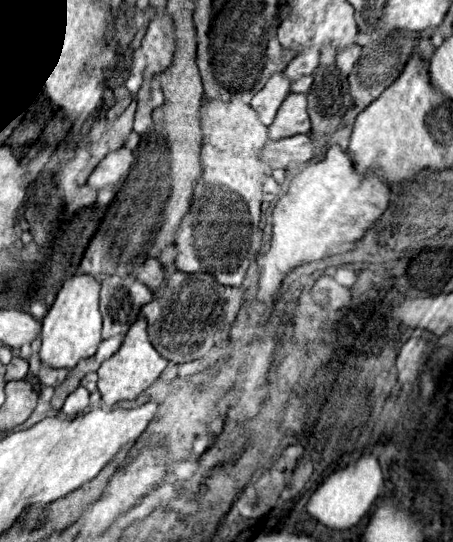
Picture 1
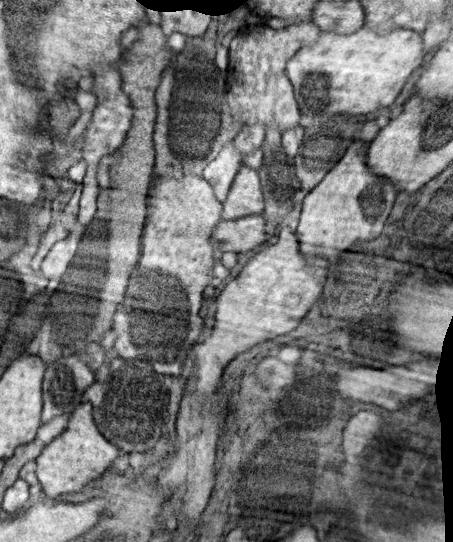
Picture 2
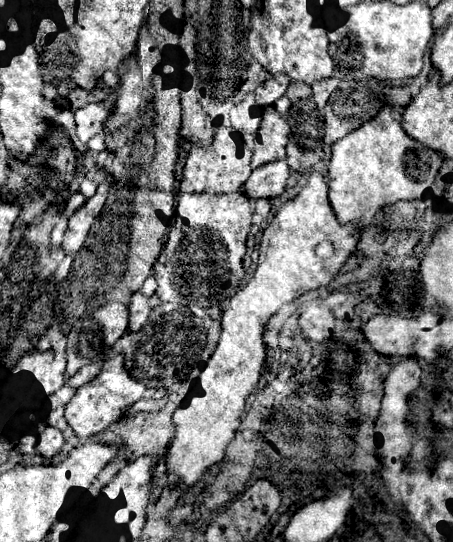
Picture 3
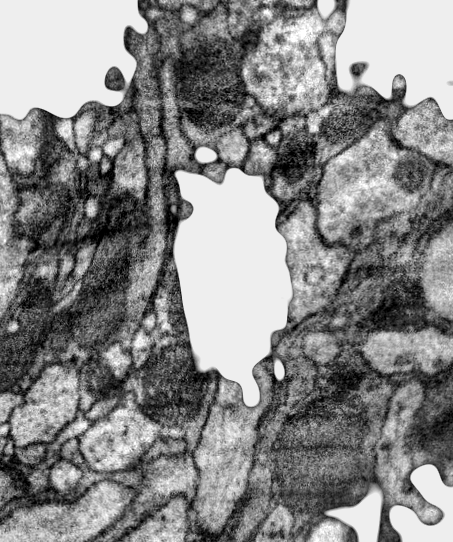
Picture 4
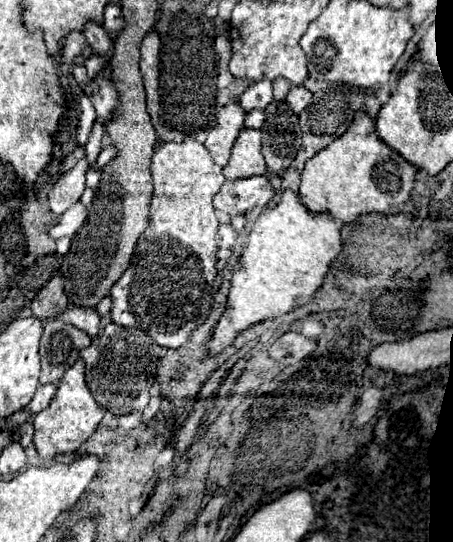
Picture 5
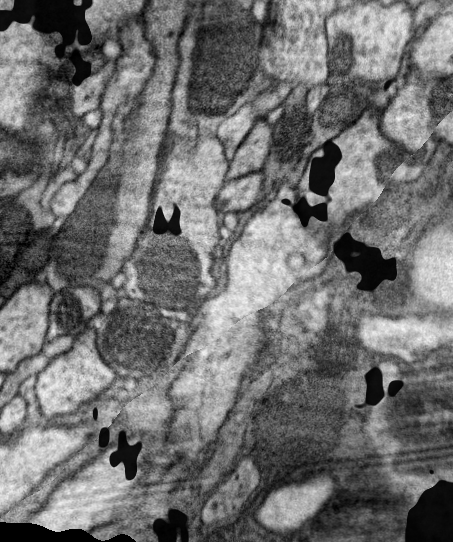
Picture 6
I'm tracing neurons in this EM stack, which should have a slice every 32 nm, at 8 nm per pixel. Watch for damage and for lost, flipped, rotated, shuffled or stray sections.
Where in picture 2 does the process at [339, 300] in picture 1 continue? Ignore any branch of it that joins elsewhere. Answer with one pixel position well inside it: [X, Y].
[276, 376]

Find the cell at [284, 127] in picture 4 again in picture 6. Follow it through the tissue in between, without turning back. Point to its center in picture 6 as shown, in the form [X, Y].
[298, 95]

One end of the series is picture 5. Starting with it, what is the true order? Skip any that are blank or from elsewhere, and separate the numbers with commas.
5, 1, 2, 6, 3, 4

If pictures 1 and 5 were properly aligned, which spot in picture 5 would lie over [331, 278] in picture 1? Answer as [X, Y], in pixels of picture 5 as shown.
[297, 331]

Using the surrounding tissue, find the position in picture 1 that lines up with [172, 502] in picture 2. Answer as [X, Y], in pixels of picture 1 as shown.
[217, 407]

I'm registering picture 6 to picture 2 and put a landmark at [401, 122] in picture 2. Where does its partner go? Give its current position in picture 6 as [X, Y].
[407, 92]

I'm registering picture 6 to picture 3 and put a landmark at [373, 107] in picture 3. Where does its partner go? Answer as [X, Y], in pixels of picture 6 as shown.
[355, 113]

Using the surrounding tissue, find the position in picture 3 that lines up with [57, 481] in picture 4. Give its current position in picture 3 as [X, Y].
[45, 448]

